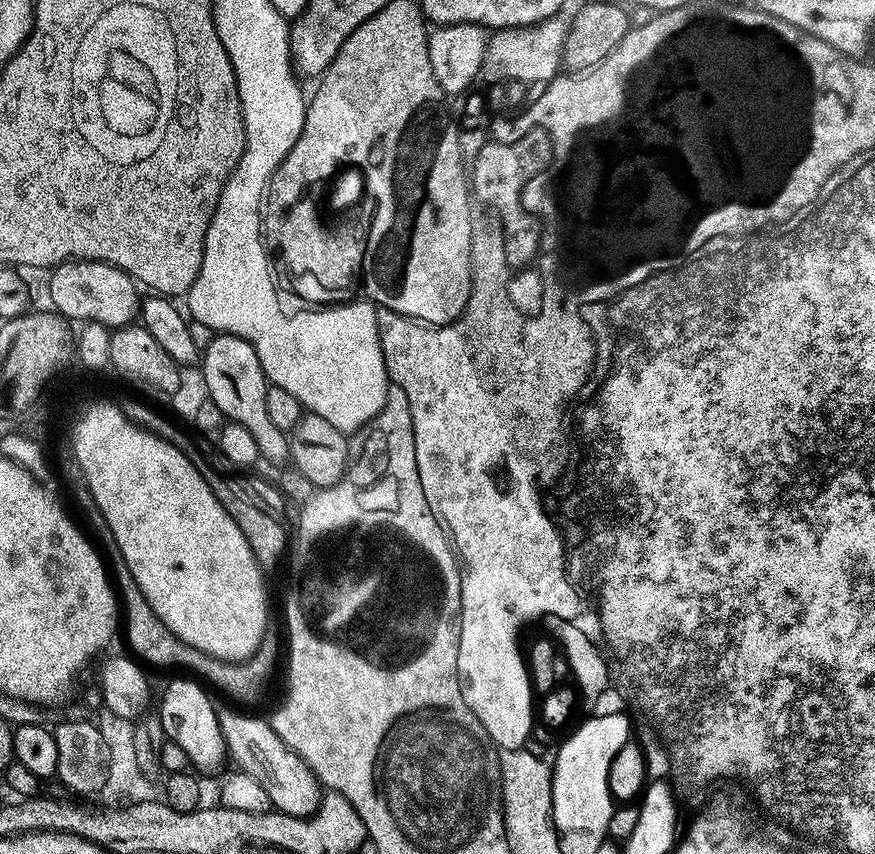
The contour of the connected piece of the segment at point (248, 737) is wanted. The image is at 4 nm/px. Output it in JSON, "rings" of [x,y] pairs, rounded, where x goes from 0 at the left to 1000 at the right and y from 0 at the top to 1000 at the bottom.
{"rings":[[[248,828],[247,840],[251,847],[259,884],[270,892],[269,898],[290,911],[291,916],[295,916],[304,925],[314,950],[326,951],[333,956],[346,956],[355,952],[366,943],[368,919],[360,906],[350,897],[350,892],[339,881],[331,878],[331,874],[327,874],[327,869],[322,869],[322,864],[318,864],[318,859],[312,855],[305,842],[296,843],[293,838],[273,838],[269,834],[271,830],[265,829]]]}

